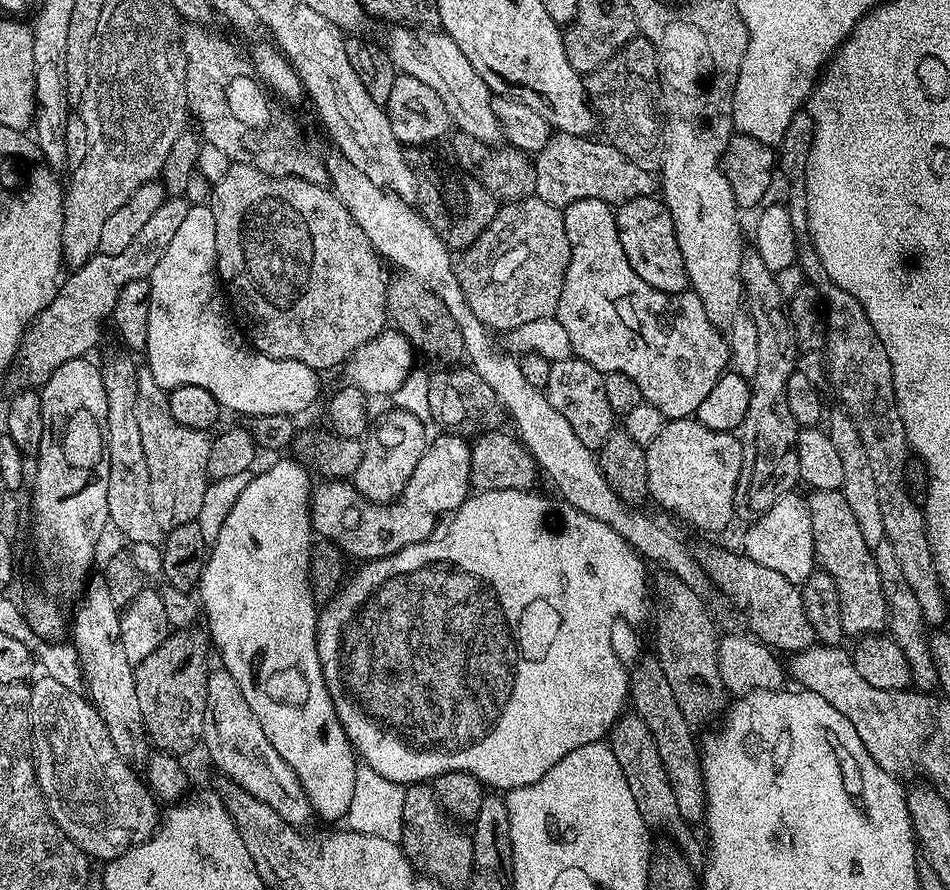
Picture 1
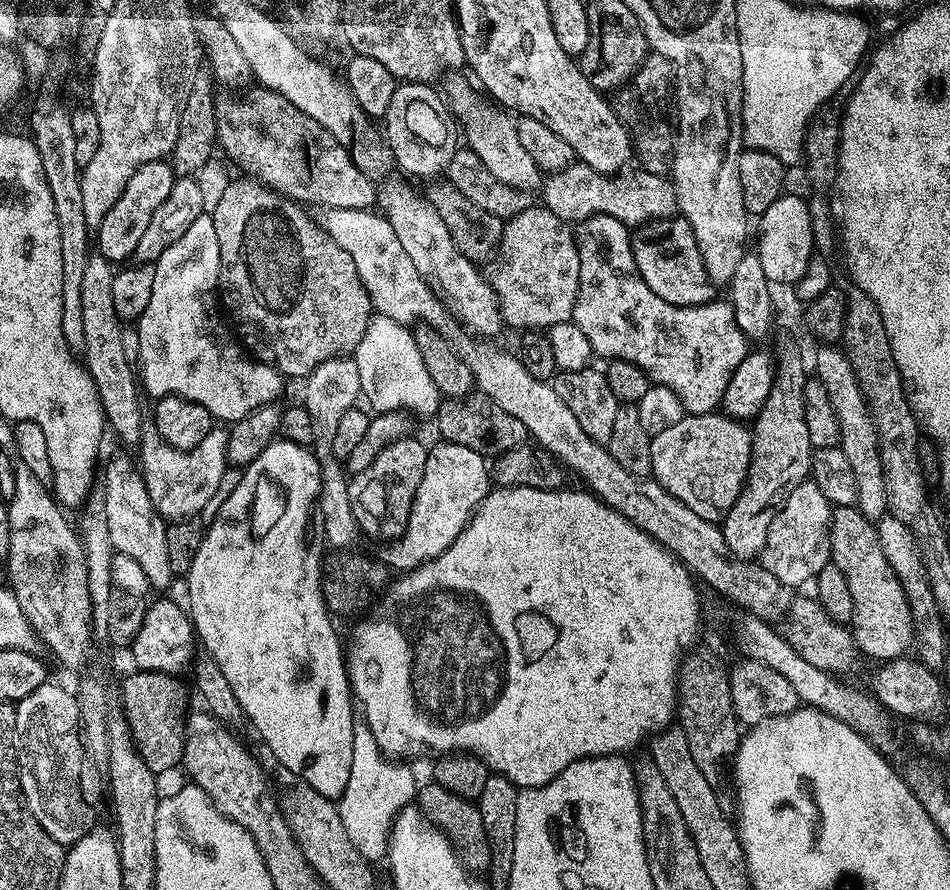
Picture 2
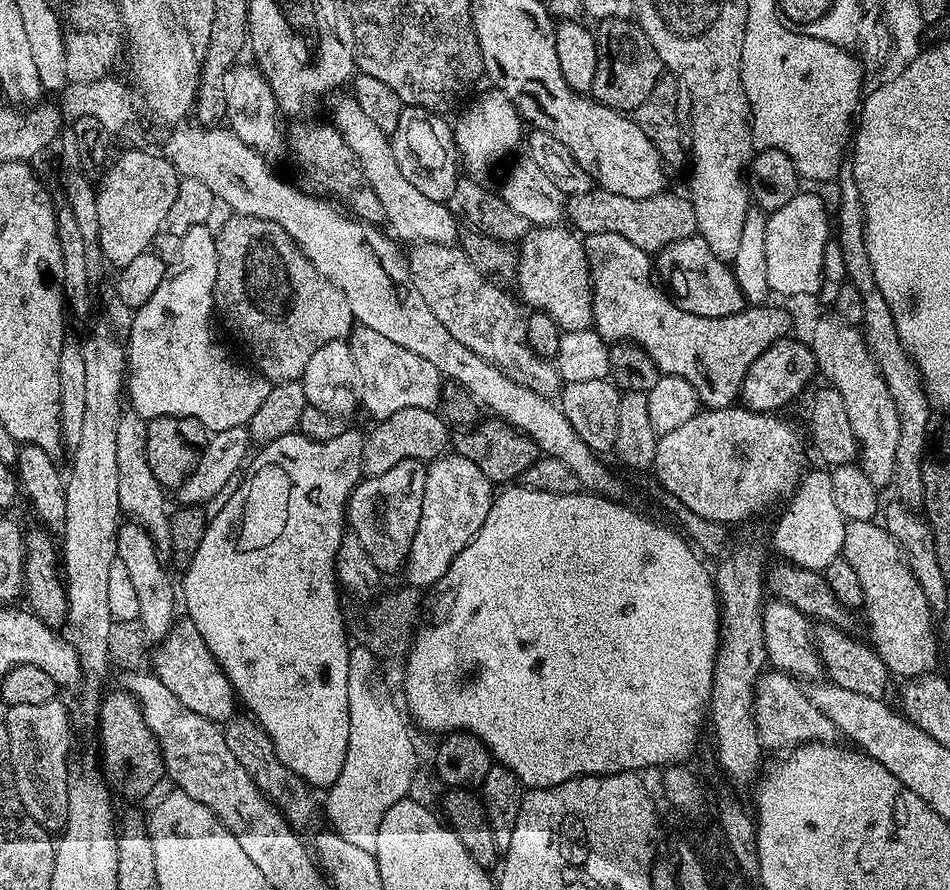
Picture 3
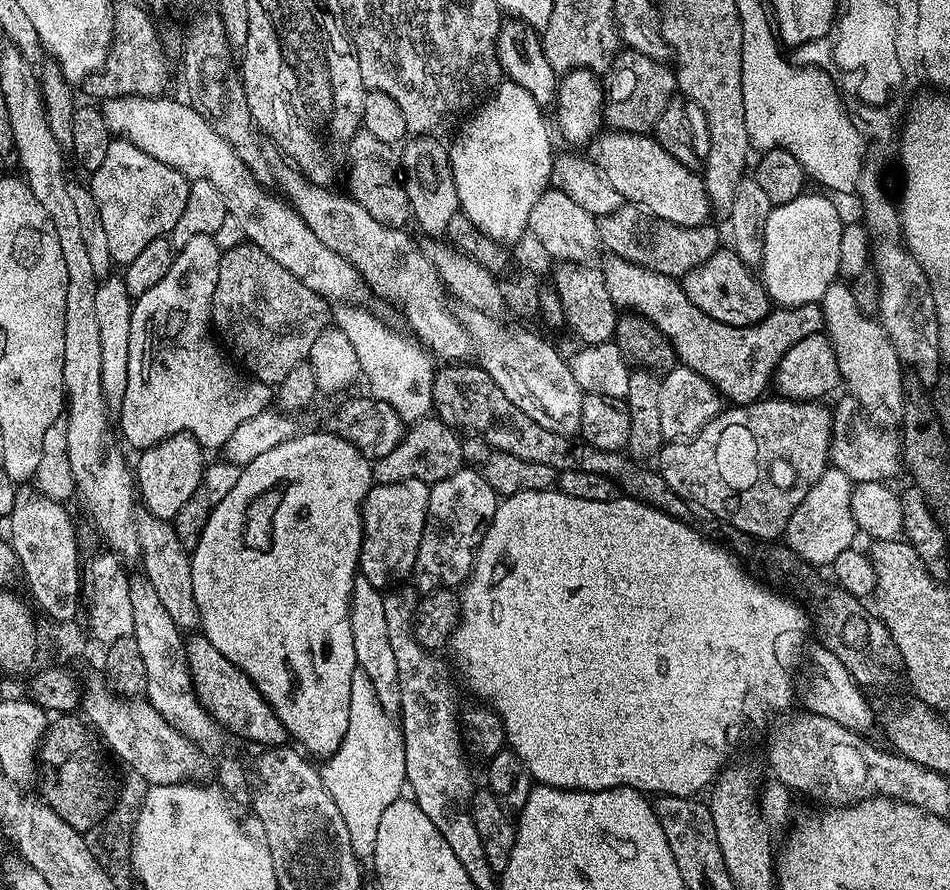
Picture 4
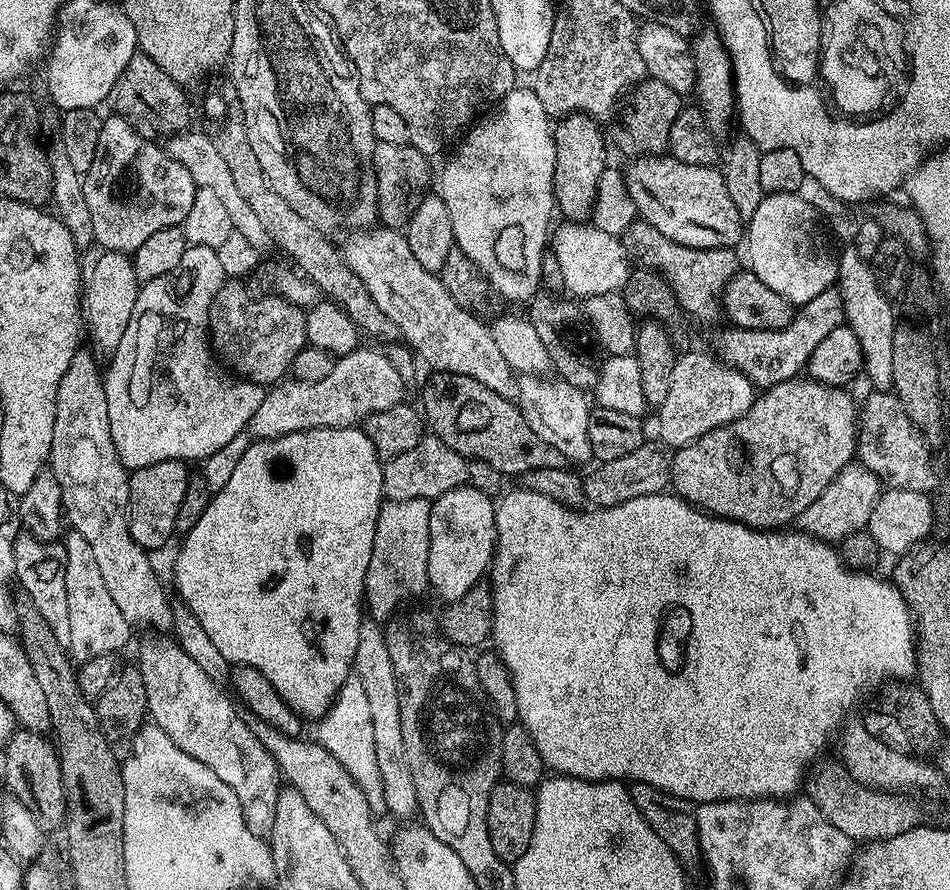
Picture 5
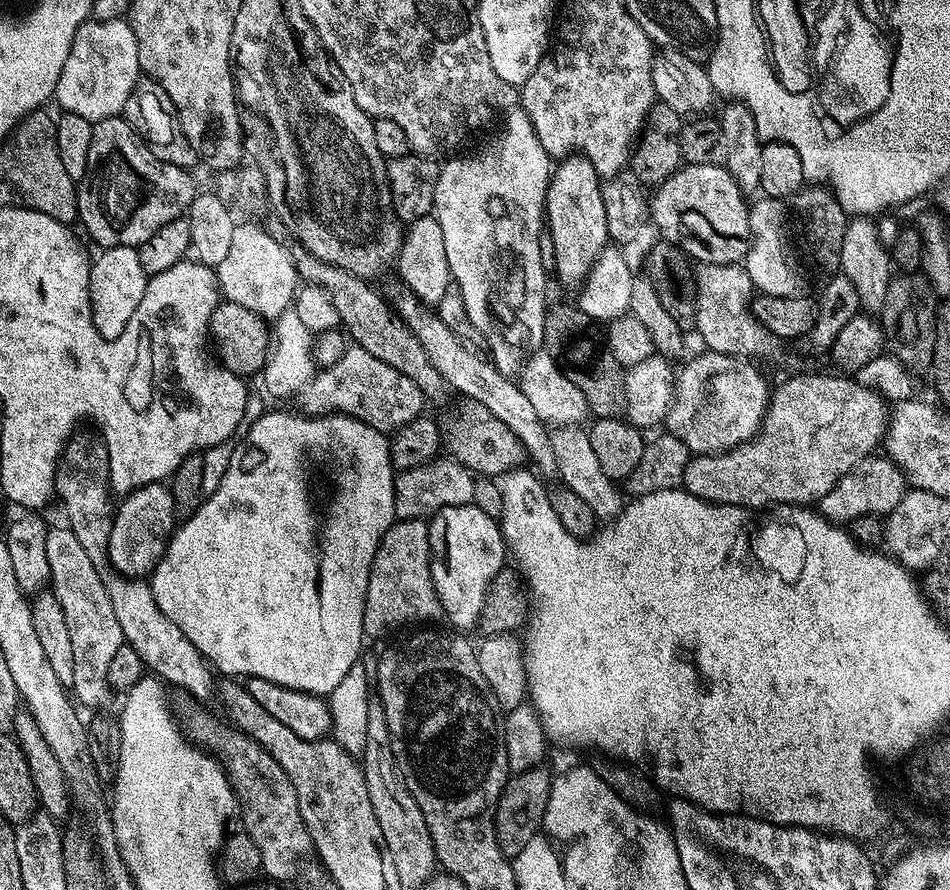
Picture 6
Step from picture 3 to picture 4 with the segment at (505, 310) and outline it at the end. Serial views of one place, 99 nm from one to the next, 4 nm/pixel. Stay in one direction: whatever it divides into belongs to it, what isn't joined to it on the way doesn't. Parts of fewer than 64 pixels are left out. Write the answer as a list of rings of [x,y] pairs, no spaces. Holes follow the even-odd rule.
[[[475,310],[465,311],[462,316],[466,331],[472,339],[472,346],[480,367],[488,373],[506,397],[519,410],[528,414],[539,426],[567,438],[572,438],[579,433],[580,419],[582,418],[582,402],[585,393],[581,392],[578,382],[574,382],[572,365],[567,359],[560,357],[560,352],[548,340],[535,336],[532,332],[511,332],[504,324],[496,321],[495,315]]]

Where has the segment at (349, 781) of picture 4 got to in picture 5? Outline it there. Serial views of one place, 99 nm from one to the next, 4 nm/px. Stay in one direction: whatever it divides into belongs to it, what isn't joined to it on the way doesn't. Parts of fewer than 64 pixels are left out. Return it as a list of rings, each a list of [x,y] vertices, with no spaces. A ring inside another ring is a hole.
[[[354,674],[338,690],[336,701],[332,703],[327,714],[315,725],[315,743],[320,744],[341,766],[354,778],[354,782],[369,798],[376,802],[381,799],[380,775],[378,774],[378,757],[374,755],[374,732],[370,727],[370,705],[362,682]]]

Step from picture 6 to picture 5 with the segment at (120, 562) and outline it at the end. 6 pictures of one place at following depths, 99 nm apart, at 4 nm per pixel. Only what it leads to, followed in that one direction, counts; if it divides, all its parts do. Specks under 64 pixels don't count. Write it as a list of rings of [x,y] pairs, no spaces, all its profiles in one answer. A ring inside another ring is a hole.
[[[182,460],[156,462],[154,466],[135,469],[128,477],[130,498],[128,499],[128,529],[146,550],[160,548],[176,532],[178,522],[178,506],[182,506],[182,498],[186,495],[186,486],[190,475],[189,465]]]

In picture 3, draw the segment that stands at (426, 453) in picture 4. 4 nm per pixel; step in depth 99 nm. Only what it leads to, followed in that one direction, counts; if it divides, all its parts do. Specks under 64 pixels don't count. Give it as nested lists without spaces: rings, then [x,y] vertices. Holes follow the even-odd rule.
[[[404,409],[396,414],[381,419],[376,424],[377,428],[370,431],[364,438],[364,449],[360,455],[360,464],[364,476],[377,476],[390,470],[403,460],[422,460],[431,462],[437,456],[445,455],[450,444],[449,425],[443,415],[433,409]]]

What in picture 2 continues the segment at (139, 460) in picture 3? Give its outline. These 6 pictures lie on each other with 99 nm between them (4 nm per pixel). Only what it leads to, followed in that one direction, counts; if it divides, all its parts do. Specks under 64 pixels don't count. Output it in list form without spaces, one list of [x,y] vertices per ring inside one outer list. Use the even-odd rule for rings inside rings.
[[[99,254],[89,255],[82,277],[82,321],[85,332],[83,351],[88,354],[86,367],[92,375],[98,396],[102,402],[107,427],[124,444],[139,445],[142,423],[140,424],[140,396],[138,376],[134,364],[128,361],[124,349],[124,336],[120,333],[121,321],[116,319],[114,310],[114,268]]]

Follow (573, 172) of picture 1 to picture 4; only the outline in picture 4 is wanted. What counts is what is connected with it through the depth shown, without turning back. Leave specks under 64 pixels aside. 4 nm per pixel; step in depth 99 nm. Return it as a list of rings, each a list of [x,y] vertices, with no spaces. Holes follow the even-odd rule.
[[[627,202],[614,210],[614,214],[599,217],[598,227],[600,243],[605,249],[609,248],[607,251],[611,255],[673,278],[687,276],[693,268],[706,262],[706,258],[710,258],[722,247],[722,240],[711,225],[698,228],[674,226],[674,222],[666,222]]]

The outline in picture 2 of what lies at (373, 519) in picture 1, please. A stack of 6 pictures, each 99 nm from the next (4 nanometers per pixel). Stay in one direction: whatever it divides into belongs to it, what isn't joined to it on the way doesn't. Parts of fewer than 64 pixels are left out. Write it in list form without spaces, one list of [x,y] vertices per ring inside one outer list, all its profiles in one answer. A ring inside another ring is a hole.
[[[439,443],[428,448],[426,470],[422,482],[418,482],[406,530],[397,540],[387,541],[378,553],[380,563],[395,571],[397,568],[400,574],[412,572],[449,548],[490,491],[490,464],[482,454],[470,450],[470,446]]]

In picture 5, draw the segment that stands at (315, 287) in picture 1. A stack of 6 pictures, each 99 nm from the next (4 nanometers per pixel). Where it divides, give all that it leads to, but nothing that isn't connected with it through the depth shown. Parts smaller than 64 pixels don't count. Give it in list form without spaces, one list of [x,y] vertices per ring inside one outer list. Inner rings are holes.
[[[229,279],[218,290],[208,311],[208,335],[212,351],[218,357],[221,365],[235,375],[249,380],[251,384],[271,386],[289,375],[294,358],[308,344],[304,318],[305,313],[292,305],[290,301],[271,296],[255,301],[254,298],[250,298],[249,294],[246,294],[244,285],[239,279]]]

